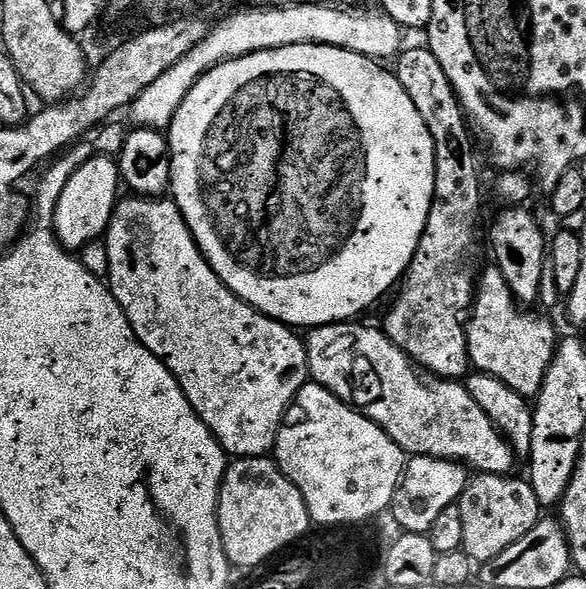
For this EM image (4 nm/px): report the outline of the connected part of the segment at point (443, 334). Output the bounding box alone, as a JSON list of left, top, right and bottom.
[383,46,481,381]

